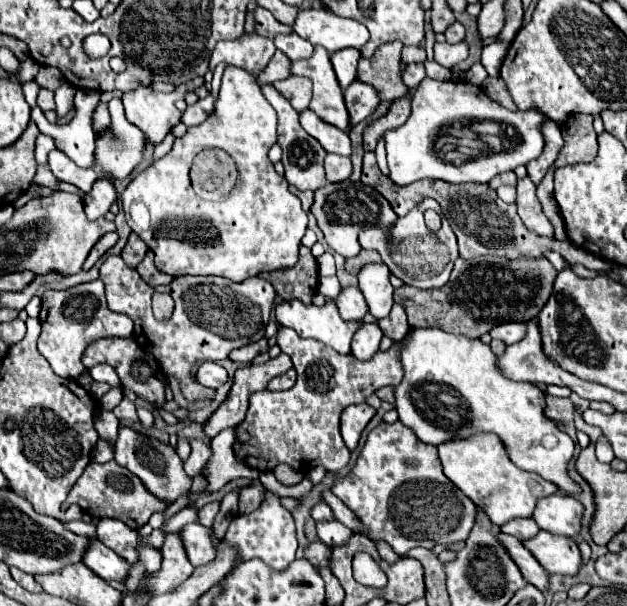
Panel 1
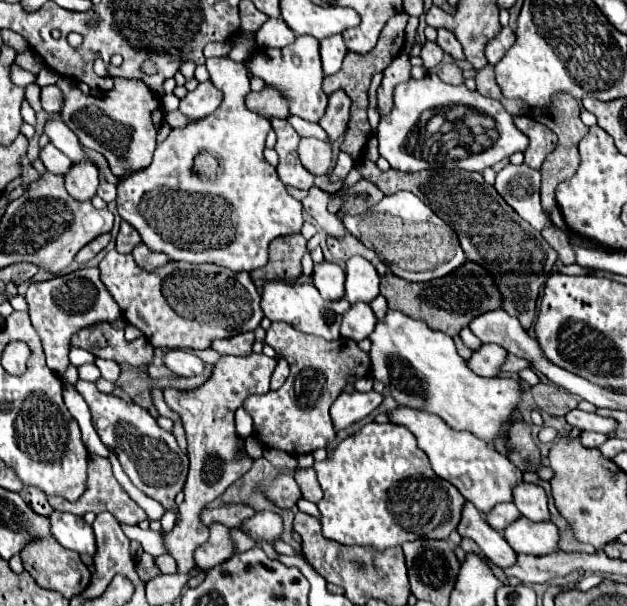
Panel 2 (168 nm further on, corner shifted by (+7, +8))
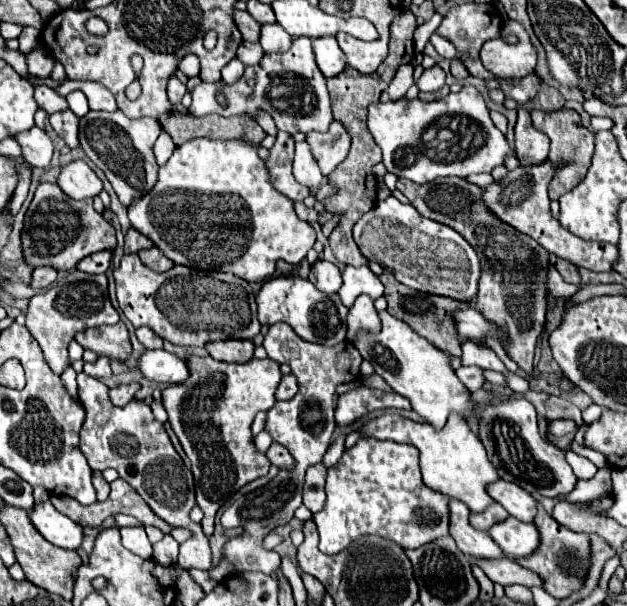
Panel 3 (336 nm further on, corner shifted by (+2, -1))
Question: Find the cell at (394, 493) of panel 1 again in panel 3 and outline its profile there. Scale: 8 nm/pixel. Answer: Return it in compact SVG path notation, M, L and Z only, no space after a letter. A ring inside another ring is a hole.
M359 438L355 446L343 452L337 466L327 470L325 492L327 492L325 508L313 516L321 536L319 550L323 554L339 554L351 542L363 536L381 536L399 544L405 550L413 550L441 536L449 536L451 498L423 484L419 470L419 450L411 444L399 444L393 440L377 440L377 438Z

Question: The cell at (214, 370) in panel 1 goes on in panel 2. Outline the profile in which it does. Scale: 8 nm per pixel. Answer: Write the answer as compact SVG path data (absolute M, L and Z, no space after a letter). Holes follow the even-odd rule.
M172 349L166 351L164 355L164 365L182 377L192 377L192 375L200 375L204 369L202 359L198 359L194 353L190 351L180 351L180 349Z

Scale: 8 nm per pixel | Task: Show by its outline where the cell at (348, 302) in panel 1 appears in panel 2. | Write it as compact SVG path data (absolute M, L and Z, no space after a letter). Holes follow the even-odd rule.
M330 261L314 263L312 281L324 299L340 299L344 295L344 279L346 275L340 265Z

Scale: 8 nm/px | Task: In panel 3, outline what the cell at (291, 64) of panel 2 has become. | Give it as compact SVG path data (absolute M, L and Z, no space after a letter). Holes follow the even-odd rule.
M295 38L289 52L265 54L257 66L245 68L243 82L245 82L245 86L225 86L227 106L221 106L215 100L213 84L199 84L191 92L193 102L191 102L189 114L191 116L207 116L207 114L235 116L235 114L251 112L251 116L255 116L257 110L265 110L273 116L277 128L283 132L289 132L289 134L327 132L329 124L333 122L325 76L321 74L317 62L315 62L315 54L313 54L313 46L311 46L309 38Z

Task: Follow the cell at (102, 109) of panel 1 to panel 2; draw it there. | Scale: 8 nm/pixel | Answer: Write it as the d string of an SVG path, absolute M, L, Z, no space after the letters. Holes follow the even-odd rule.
M62 79L56 83L64 91L62 121L78 135L78 141L102 153L112 169L112 173L122 179L130 173L146 169L152 161L156 149L156 133L162 125L162 105L150 93L150 89L140 81L128 81L128 89L112 89L102 97L86 95L70 83L62 85Z

